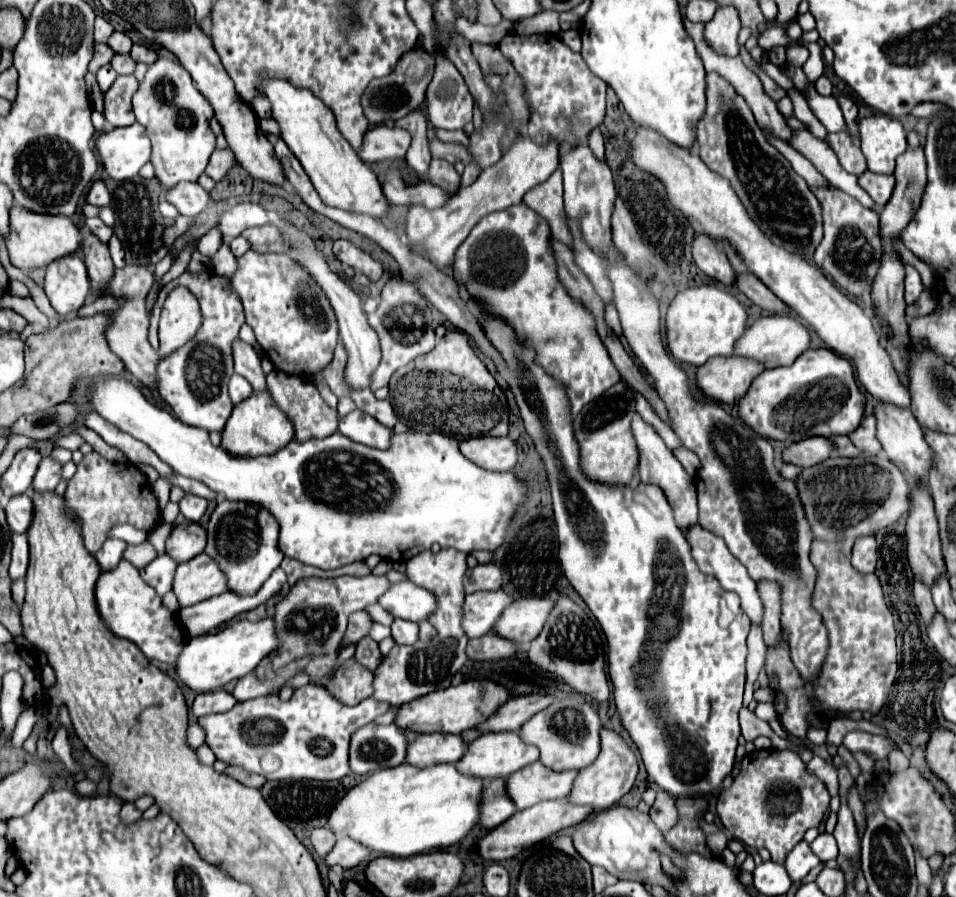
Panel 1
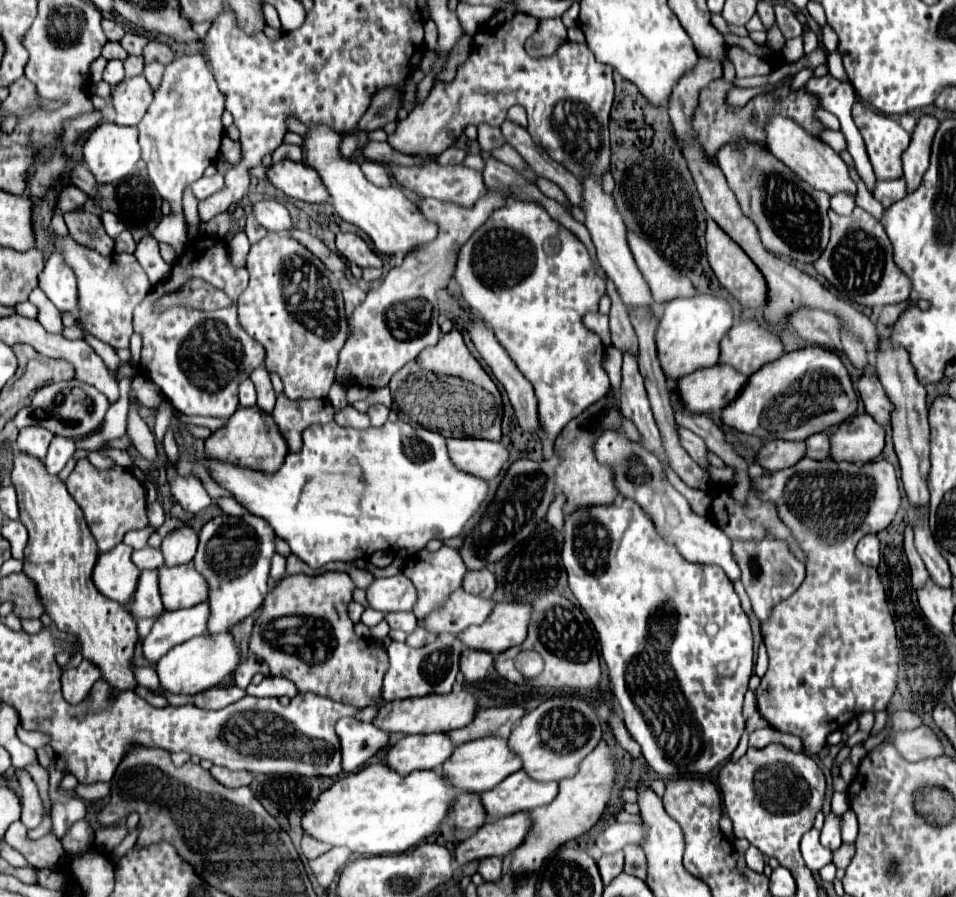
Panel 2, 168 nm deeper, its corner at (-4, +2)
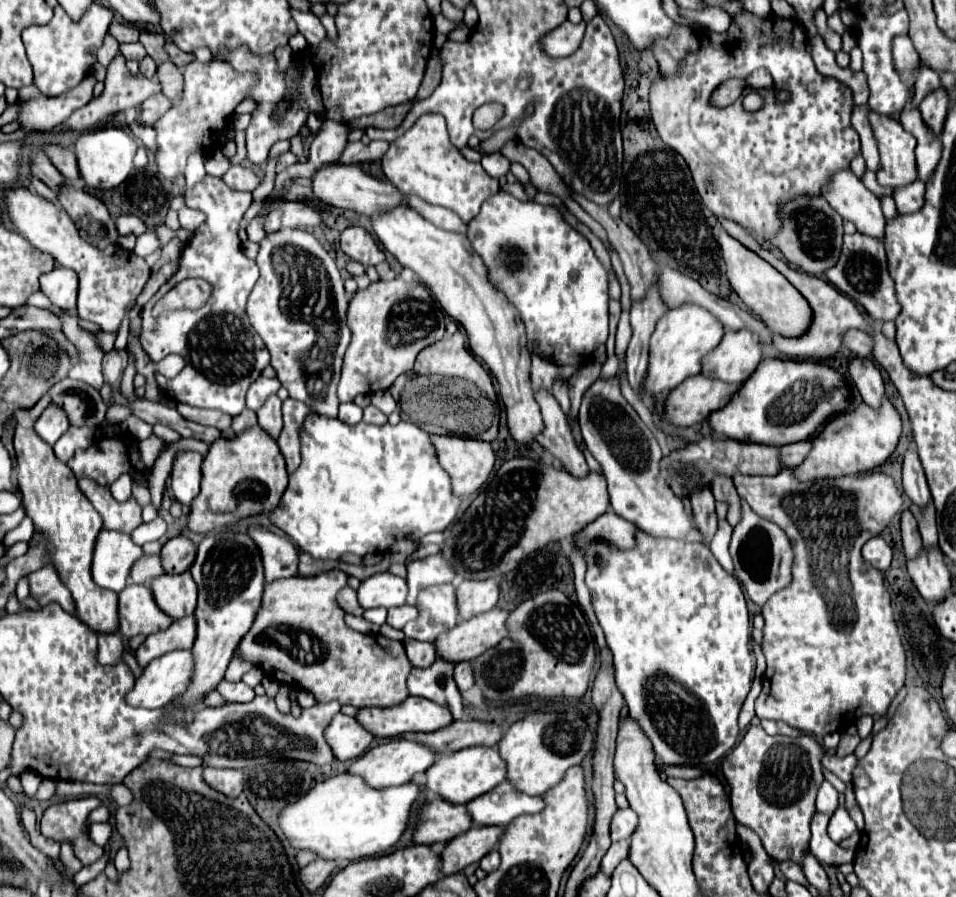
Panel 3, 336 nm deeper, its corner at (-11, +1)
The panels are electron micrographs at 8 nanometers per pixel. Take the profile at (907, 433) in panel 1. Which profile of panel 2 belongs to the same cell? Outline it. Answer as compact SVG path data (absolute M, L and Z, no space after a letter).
M866 374L860 378L858 382L858 392L862 396L862 402L866 406L866 412L870 416L876 418L876 422L882 426L882 428L890 428L890 422L892 422L892 412L894 412L894 404L892 400L888 398L886 390L882 388L880 380L874 376L874 374Z

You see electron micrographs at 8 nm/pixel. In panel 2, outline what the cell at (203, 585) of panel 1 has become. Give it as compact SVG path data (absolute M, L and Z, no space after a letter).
M188 564L160 568L160 596L166 610L190 608L208 598L208 584L204 576Z

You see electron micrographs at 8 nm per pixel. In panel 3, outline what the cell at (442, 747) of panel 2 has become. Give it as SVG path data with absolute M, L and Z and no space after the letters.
M391 739L387 743L371 747L365 755L355 759L349 765L347 773L363 777L363 781L375 789L393 787L393 785L403 785L403 783L411 781L413 775L417 775L417 773L425 773L435 763L435 757L437 755L421 743L413 743L413 741L405 741L405 739Z

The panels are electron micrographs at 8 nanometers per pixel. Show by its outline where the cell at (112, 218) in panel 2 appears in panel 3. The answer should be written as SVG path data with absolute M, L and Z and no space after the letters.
M119 215L115 225L121 235L141 235L147 231L147 225L135 215Z

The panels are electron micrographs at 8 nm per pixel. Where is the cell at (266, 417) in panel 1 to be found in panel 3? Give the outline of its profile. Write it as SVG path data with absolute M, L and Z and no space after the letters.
M255 425L241 435L235 435L235 439L219 439L209 447L209 453L205 455L201 491L191 503L187 529L205 535L217 527L233 525L243 517L273 511L285 489L285 459L277 443L267 437L265 431Z

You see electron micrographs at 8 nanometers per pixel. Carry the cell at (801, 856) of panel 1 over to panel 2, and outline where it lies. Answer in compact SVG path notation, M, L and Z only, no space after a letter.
M812 828L808 834L804 834L800 848L802 848L802 858L808 866L810 872L818 872L822 866L832 862L832 852L820 844L820 832Z

